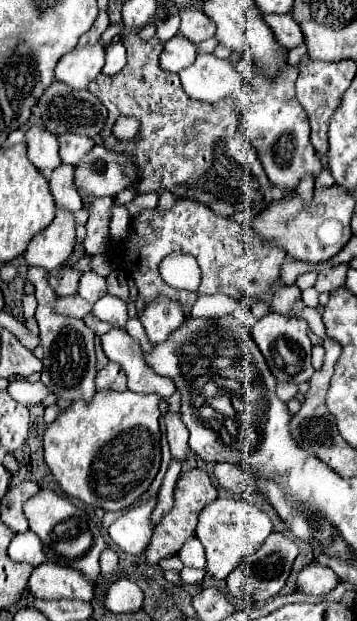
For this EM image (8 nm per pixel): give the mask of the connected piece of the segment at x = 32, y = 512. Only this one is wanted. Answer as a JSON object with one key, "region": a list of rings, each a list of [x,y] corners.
{"region":[[[42,488],[34,498],[26,502],[24,514],[30,522],[30,530],[38,534],[38,538],[46,548],[52,544],[52,530],[56,524],[80,516],[78,508],[72,502],[60,498],[48,488]]]}

